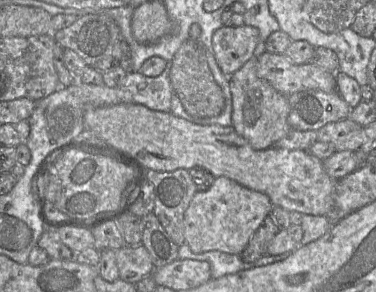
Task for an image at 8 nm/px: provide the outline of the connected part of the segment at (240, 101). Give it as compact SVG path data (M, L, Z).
M257 58L249 59L231 75L229 84L232 94L232 126L253 149L270 148L291 131L288 123L288 96L279 93L267 81L258 77Z

